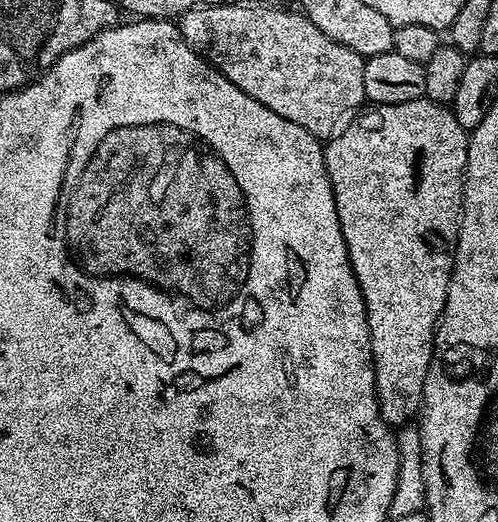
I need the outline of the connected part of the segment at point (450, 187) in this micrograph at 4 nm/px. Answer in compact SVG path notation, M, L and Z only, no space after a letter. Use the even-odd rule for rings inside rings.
M422 98L411 102L366 107L357 119L351 122L351 126L347 126L347 130L343 130L343 134L339 134L334 140L330 140L324 145L325 169L329 175L335 206L339 214L339 226L343 230L349 261L353 267L355 278L359 282L359 290L363 294L363 302L365 303L379 410L382 418L391 426L408 425L421 410L421 395L425 389L433 357L433 337L437 331L437 322L441 318L441 311L445 309L449 279L453 273L453 254L457 250L457 232L461 228L461 205L465 190L464 174L467 166L469 138L470 133L463 126L459 126L452 107L436 104L431 99Z

